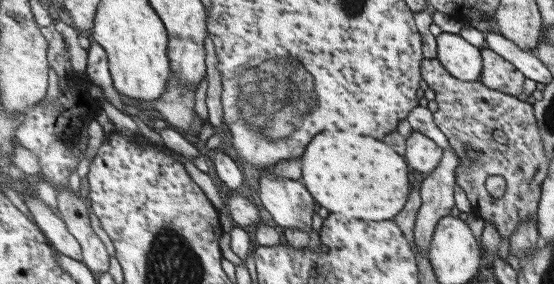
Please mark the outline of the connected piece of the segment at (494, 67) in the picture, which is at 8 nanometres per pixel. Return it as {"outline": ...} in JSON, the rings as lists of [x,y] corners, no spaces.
{"outline":[[[489,48],[481,50],[481,54],[484,59],[484,68],[480,81],[493,90],[510,92],[513,96],[519,96],[526,79],[524,74],[511,62]]]}

